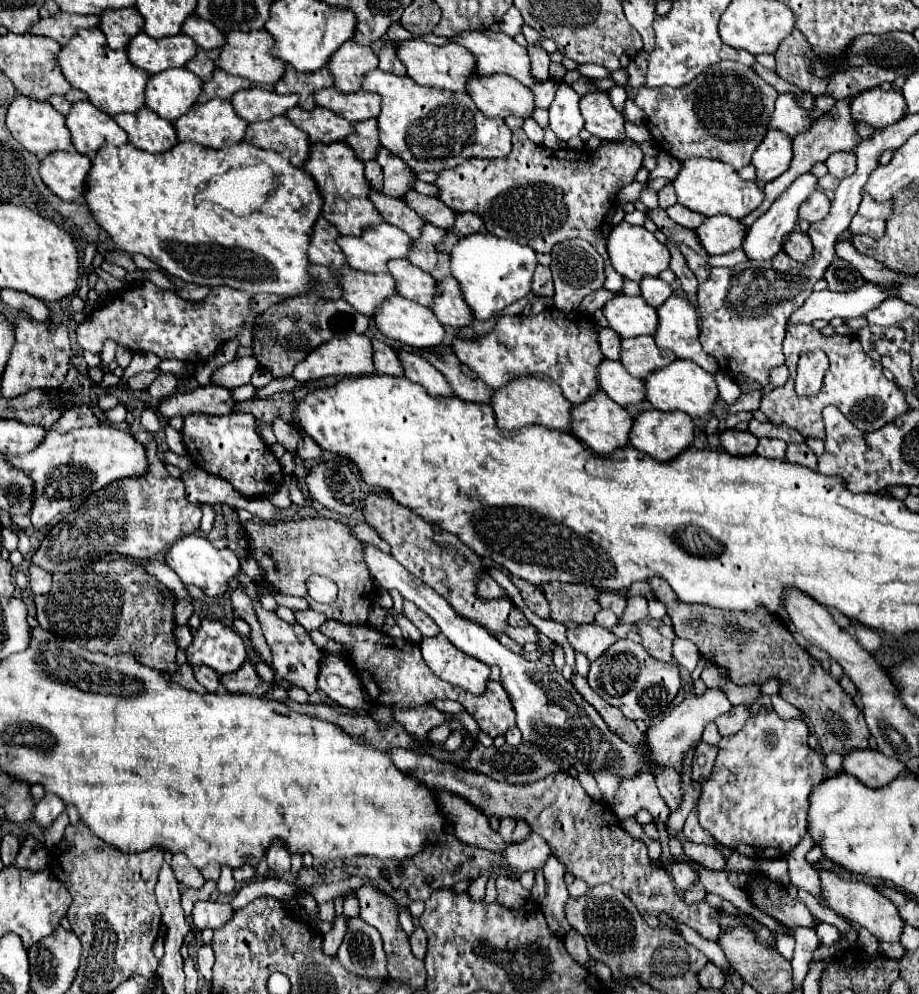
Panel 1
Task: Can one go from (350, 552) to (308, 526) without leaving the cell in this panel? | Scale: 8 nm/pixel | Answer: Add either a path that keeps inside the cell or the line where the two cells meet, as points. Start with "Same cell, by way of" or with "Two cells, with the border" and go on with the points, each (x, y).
Same cell, by way of (336, 547)

